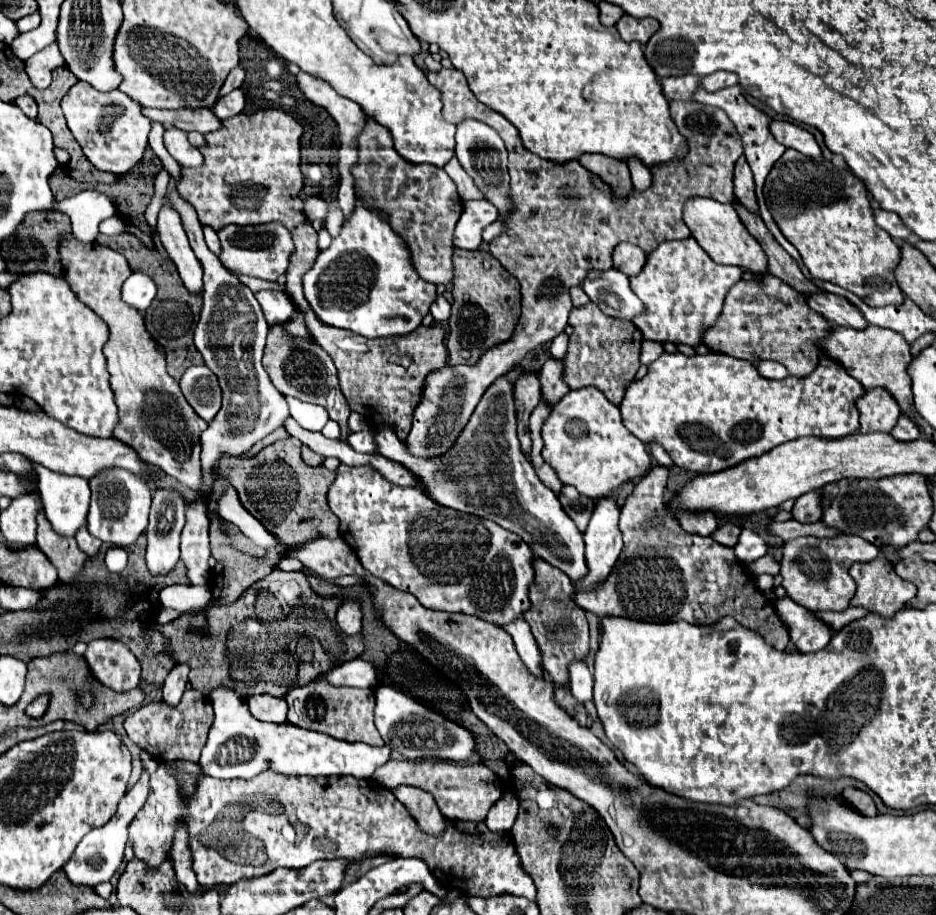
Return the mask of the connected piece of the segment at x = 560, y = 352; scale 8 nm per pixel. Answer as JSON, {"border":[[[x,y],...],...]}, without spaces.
{"border":[[[560,333],[560,335],[552,341],[552,347],[550,347],[552,357],[556,357],[556,359],[564,359],[564,355],[566,355],[566,347],[568,347],[568,335],[566,335],[566,333]]]}

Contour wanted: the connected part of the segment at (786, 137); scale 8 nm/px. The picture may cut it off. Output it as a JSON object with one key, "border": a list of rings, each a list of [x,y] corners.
{"border":[[[772,121],[770,129],[772,129],[772,135],[776,137],[776,141],[784,143],[786,147],[792,147],[792,149],[808,155],[808,157],[820,157],[822,155],[822,149],[810,131],[798,127],[790,121]]]}

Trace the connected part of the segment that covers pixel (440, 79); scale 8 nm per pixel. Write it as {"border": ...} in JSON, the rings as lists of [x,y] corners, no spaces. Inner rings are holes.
{"border":[[[442,69],[440,73],[428,73],[428,81],[440,91],[440,99],[444,103],[442,117],[448,123],[458,125],[464,119],[476,119],[486,125],[492,125],[492,129],[496,129],[496,133],[504,141],[520,139],[518,129],[508,119],[488,109],[474,97],[466,77],[458,69]]]}

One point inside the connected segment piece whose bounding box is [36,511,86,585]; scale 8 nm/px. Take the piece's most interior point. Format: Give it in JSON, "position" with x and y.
{"position":[69,561]}

